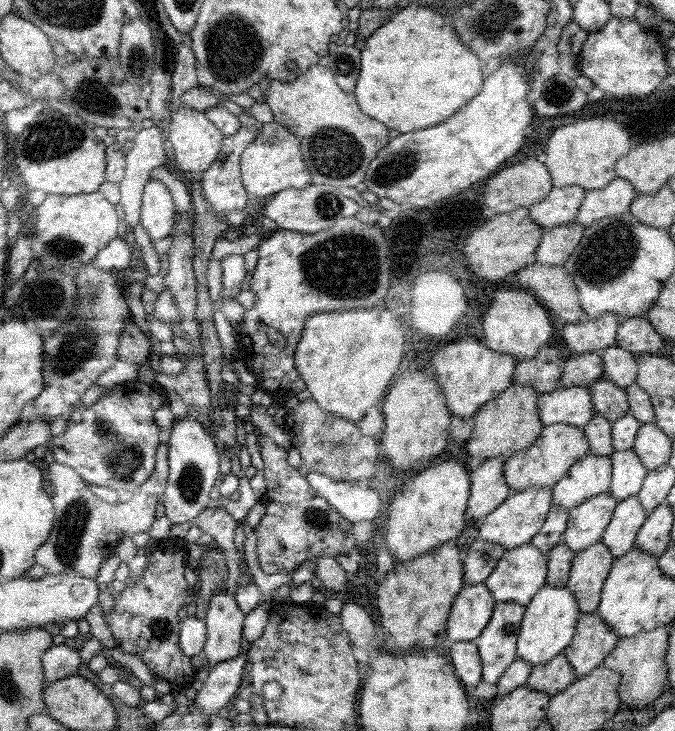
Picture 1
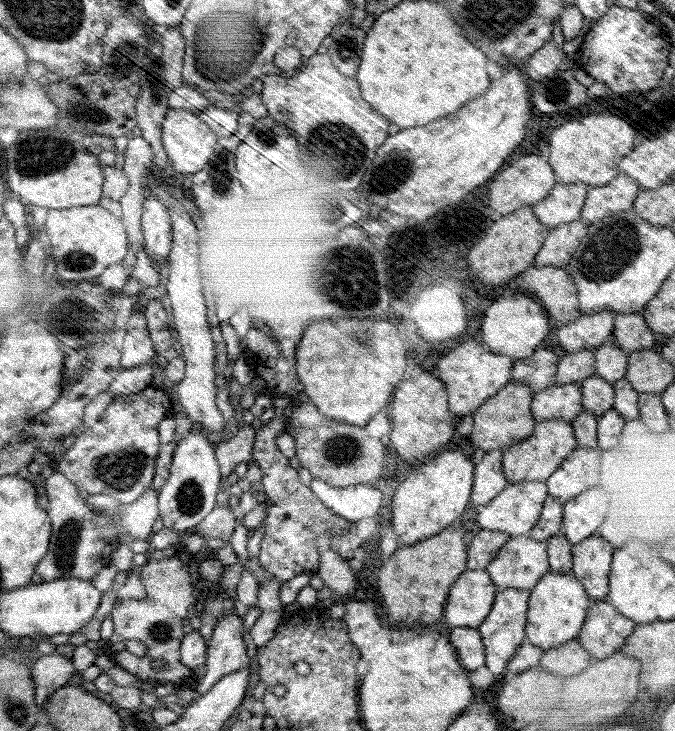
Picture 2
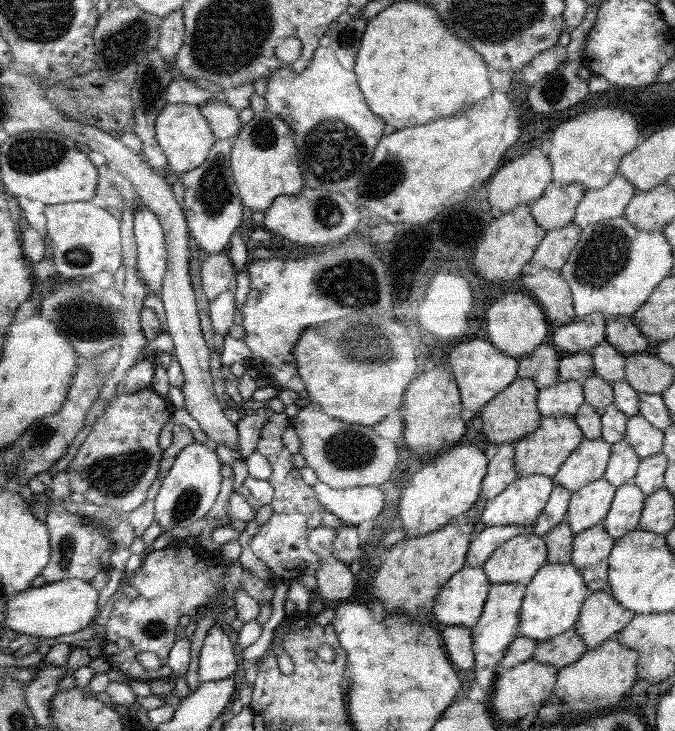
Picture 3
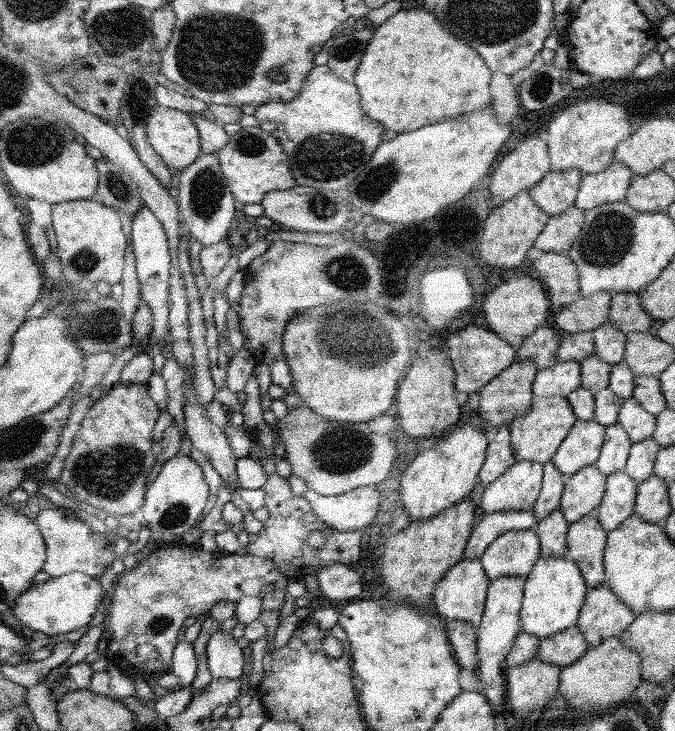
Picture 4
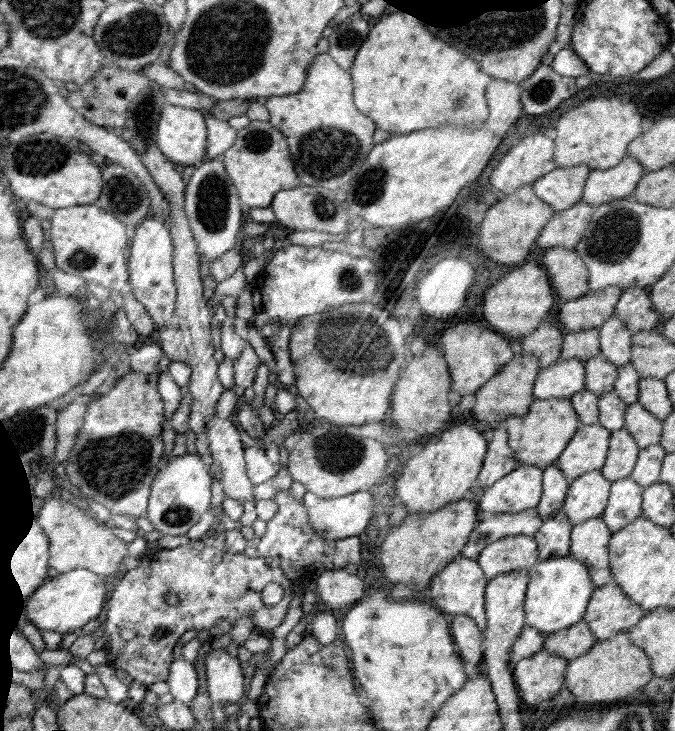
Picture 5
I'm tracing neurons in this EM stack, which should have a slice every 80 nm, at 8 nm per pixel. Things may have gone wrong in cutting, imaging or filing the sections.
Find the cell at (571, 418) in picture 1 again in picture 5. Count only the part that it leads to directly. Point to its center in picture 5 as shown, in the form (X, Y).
(567, 379)

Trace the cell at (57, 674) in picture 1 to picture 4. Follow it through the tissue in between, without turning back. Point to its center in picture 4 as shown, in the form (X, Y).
(39, 698)

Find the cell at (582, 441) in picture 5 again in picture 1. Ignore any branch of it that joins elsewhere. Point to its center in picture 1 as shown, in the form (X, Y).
(592, 476)

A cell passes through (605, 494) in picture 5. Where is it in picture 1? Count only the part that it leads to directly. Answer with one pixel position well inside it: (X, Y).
(586, 526)

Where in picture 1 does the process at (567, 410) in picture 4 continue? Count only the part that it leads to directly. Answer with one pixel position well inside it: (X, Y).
(562, 446)

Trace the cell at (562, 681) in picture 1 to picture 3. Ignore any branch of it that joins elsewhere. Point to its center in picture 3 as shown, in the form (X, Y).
(565, 650)

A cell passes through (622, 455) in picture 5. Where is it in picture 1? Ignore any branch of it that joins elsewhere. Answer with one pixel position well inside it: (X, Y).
(629, 475)

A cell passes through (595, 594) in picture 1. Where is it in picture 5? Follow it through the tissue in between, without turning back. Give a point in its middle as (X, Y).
(590, 539)

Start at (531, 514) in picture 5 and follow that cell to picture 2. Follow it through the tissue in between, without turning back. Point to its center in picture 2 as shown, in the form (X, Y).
(486, 545)

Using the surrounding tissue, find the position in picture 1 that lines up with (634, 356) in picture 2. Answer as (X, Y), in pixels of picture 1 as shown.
(644, 353)

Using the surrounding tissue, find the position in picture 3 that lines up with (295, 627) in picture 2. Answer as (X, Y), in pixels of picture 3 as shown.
(285, 624)

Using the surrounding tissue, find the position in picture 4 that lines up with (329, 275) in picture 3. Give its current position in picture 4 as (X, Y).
(324, 262)

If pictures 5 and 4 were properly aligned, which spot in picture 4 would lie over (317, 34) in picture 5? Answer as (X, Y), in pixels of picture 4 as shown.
(315, 47)

